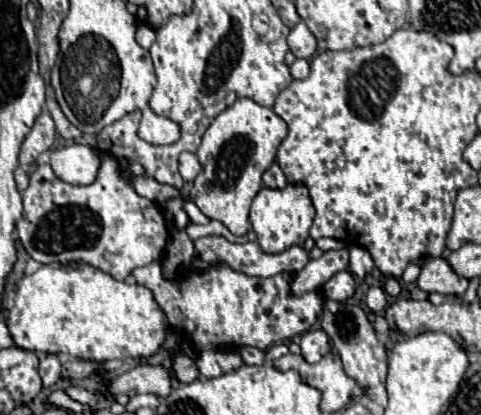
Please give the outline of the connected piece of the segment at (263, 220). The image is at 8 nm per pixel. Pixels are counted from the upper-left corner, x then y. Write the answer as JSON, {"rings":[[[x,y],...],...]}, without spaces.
{"rings":[[[288,184],[284,190],[262,188],[250,208],[250,224],[256,232],[256,242],[268,254],[278,254],[290,246],[302,246],[314,220],[314,206],[304,186]]]}

